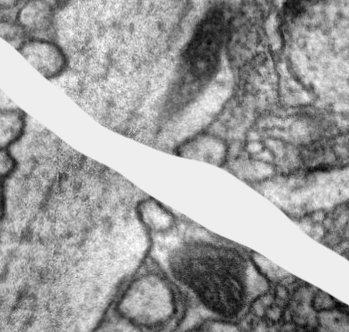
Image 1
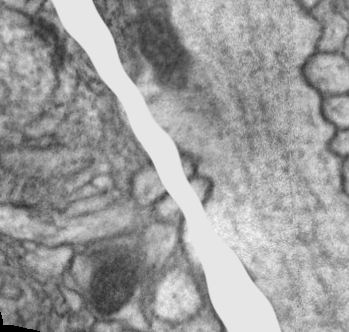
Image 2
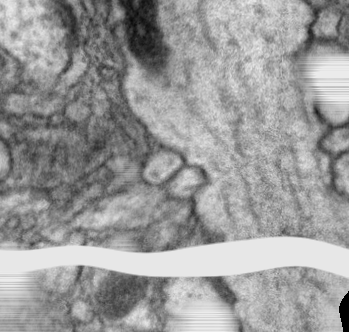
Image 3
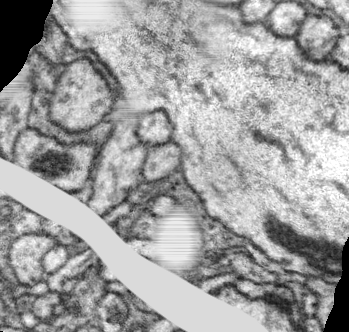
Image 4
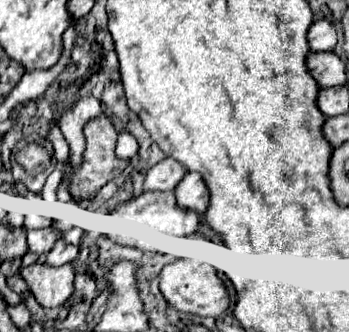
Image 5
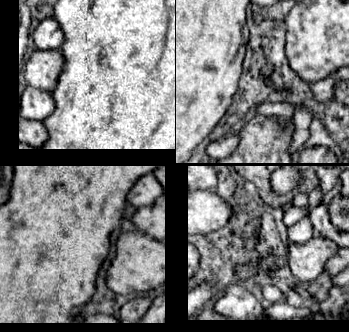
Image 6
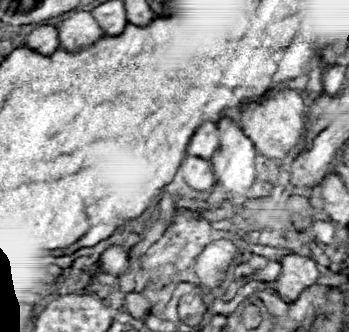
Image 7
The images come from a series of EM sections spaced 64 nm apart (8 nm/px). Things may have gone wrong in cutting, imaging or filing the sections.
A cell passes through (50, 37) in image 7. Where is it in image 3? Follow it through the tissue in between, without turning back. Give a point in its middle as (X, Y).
(326, 28)

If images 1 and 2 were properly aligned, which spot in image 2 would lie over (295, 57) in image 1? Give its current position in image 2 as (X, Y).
(52, 81)

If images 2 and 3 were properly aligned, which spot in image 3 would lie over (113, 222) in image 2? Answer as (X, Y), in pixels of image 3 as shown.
(126, 205)

